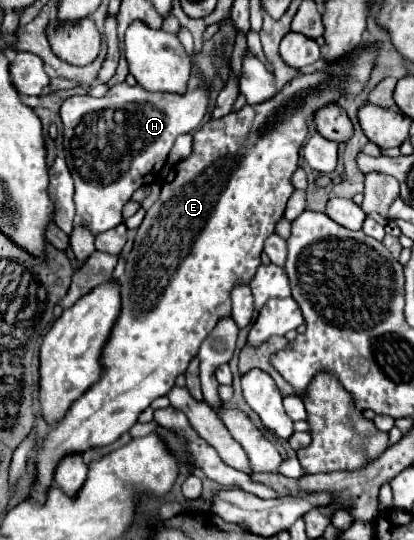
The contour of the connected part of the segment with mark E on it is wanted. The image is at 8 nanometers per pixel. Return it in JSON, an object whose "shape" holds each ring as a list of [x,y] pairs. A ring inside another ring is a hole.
{"shape":[[[374,48],[356,50],[342,60],[342,64],[324,64],[324,68],[294,78],[274,96],[274,100],[258,104],[258,108],[244,106],[240,112],[208,120],[194,132],[192,154],[168,172],[160,198],[146,212],[136,242],[128,254],[126,272],[120,280],[122,308],[100,356],[102,376],[46,434],[42,448],[36,454],[36,484],[32,486],[28,500],[36,500],[38,504],[46,502],[46,492],[54,482],[58,460],[70,454],[84,454],[90,448],[108,446],[128,432],[152,400],[166,396],[172,390],[176,378],[186,372],[190,360],[198,354],[202,340],[218,320],[230,316],[230,292],[238,284],[248,284],[256,274],[264,240],[284,216],[286,202],[294,192],[290,178],[298,168],[298,152],[308,136],[308,120],[312,120],[322,106],[336,104],[338,96],[362,92],[370,78],[374,58]]]}

